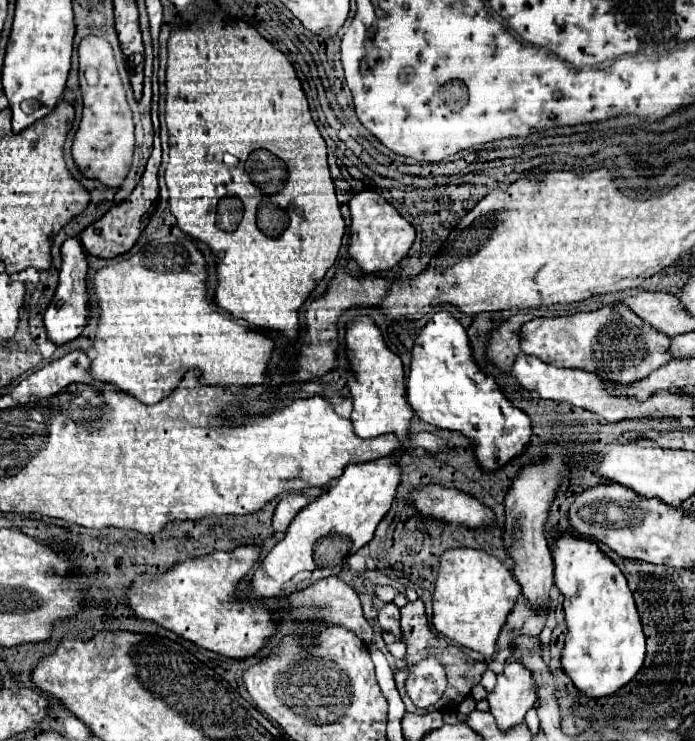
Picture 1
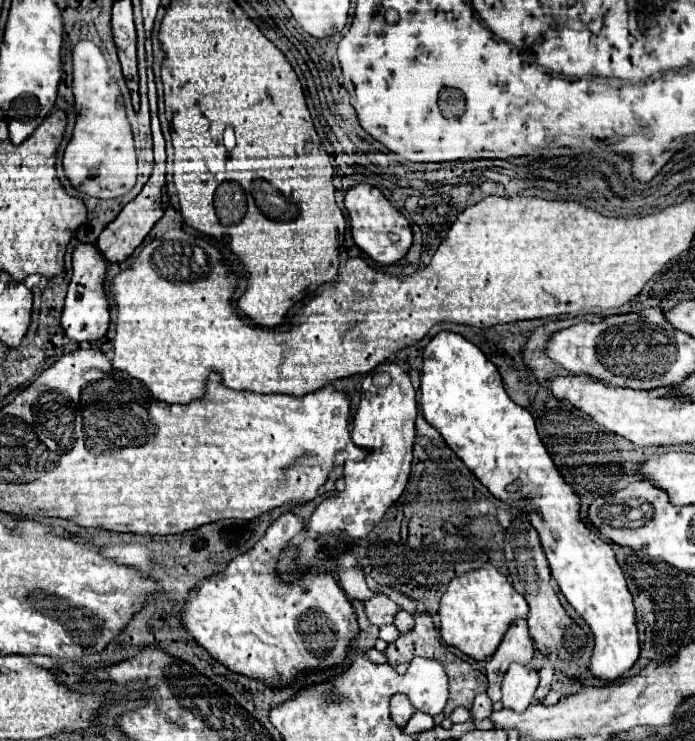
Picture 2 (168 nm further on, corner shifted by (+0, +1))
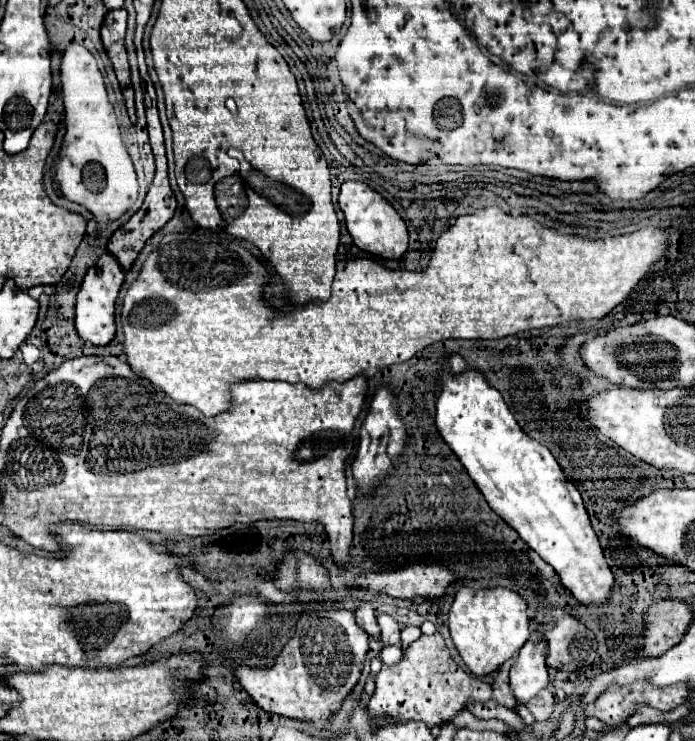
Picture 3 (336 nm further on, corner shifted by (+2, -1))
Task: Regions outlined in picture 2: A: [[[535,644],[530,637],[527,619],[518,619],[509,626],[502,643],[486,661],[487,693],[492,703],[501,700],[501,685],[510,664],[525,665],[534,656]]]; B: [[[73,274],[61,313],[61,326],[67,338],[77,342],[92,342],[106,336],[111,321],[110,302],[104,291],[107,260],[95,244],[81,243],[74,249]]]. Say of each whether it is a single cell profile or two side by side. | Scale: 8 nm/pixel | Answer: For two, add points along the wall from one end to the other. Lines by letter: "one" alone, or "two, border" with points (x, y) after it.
A: one
B: one

